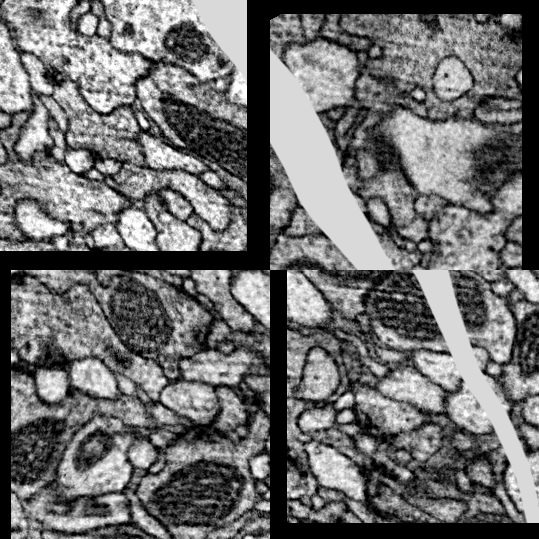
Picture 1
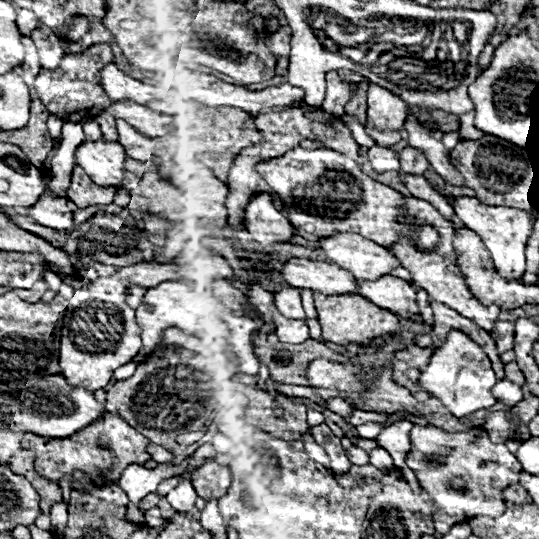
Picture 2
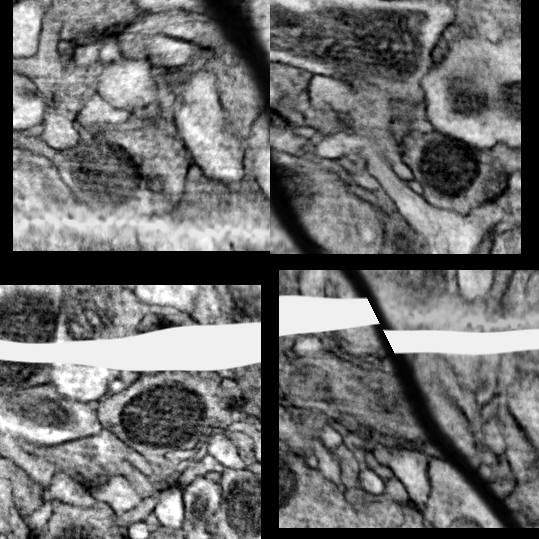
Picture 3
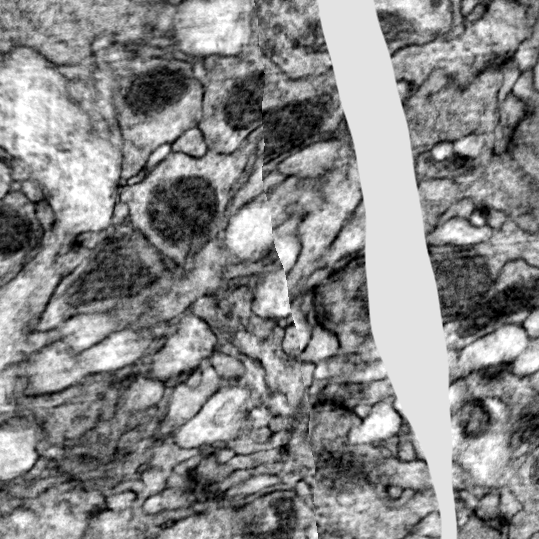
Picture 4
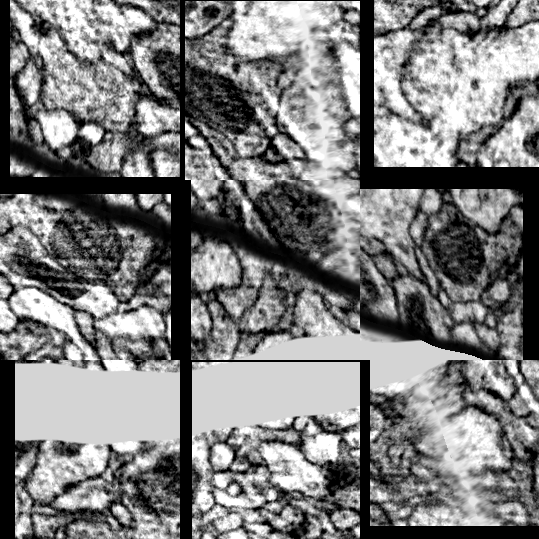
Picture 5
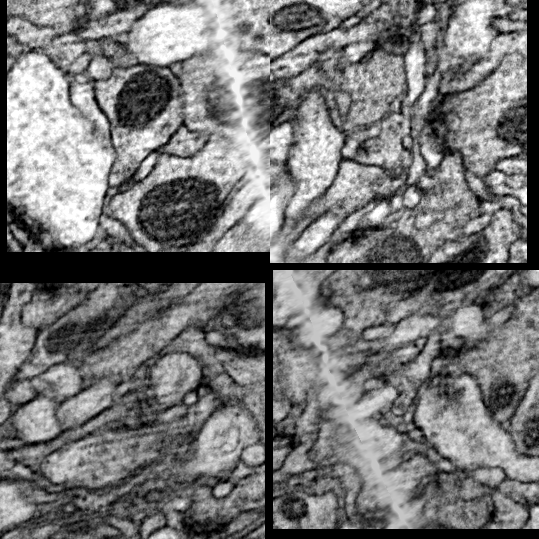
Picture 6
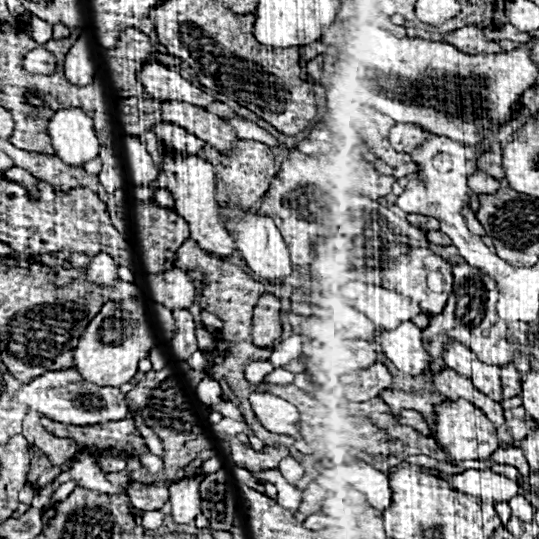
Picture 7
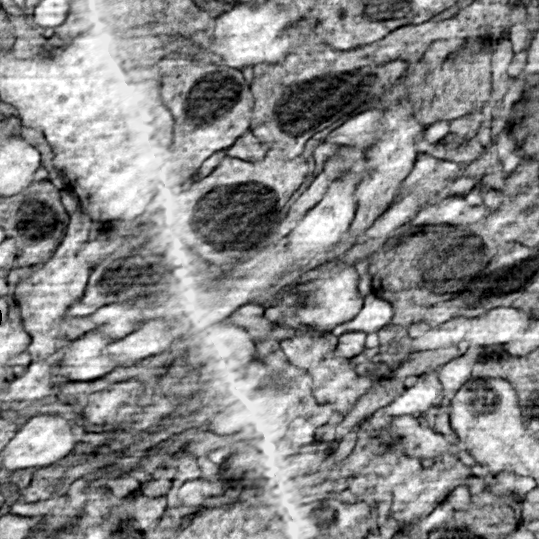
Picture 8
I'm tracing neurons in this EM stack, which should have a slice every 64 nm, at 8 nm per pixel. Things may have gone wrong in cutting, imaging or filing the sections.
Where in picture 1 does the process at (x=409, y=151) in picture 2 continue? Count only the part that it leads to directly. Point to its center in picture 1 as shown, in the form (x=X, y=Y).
(x=492, y=274)

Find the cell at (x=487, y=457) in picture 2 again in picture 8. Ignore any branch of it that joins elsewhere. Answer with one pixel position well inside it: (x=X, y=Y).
(x=85, y=533)

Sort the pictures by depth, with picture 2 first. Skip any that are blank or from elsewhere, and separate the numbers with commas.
2, 3, 7, 1, 5, 4, 8, 6

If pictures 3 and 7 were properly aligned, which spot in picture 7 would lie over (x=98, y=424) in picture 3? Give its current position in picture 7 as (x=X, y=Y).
(x=123, y=408)

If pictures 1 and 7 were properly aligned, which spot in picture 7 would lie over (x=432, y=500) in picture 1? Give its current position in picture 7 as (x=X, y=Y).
(x=366, y=440)

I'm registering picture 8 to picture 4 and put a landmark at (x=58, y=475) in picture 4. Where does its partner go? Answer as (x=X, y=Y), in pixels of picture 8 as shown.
(x=95, y=461)

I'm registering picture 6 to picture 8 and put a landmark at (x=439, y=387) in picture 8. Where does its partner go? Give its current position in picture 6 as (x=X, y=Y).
(x=399, y=387)

